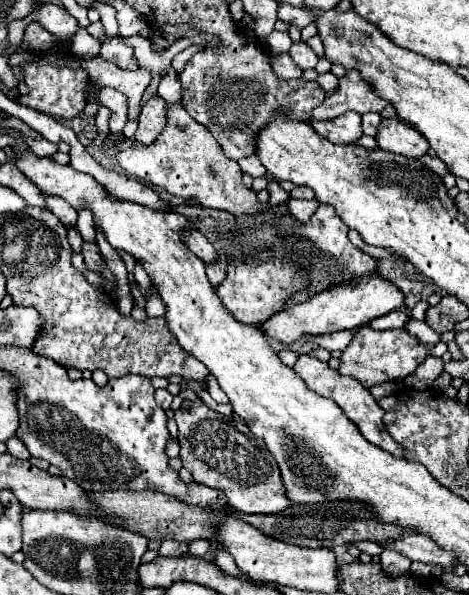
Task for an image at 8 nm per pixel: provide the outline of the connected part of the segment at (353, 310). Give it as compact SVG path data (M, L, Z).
M375 275L367 279L357 279L351 285L333 287L323 293L317 293L301 305L293 305L285 311L271 315L267 321L259 323L259 329L283 345L293 345L305 335L325 335L341 329L355 329L359 325L367 325L375 317L391 313L401 305L403 305L403 293L387 279Z

